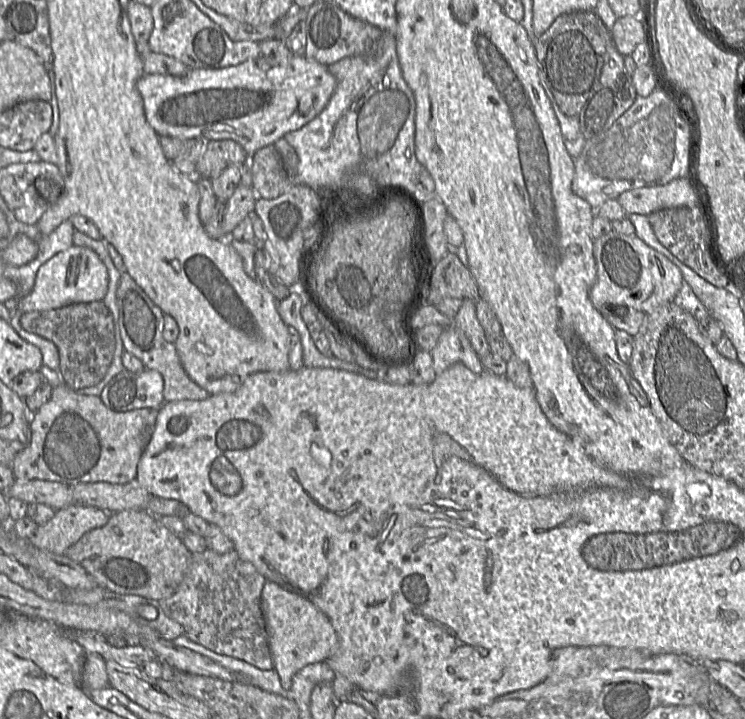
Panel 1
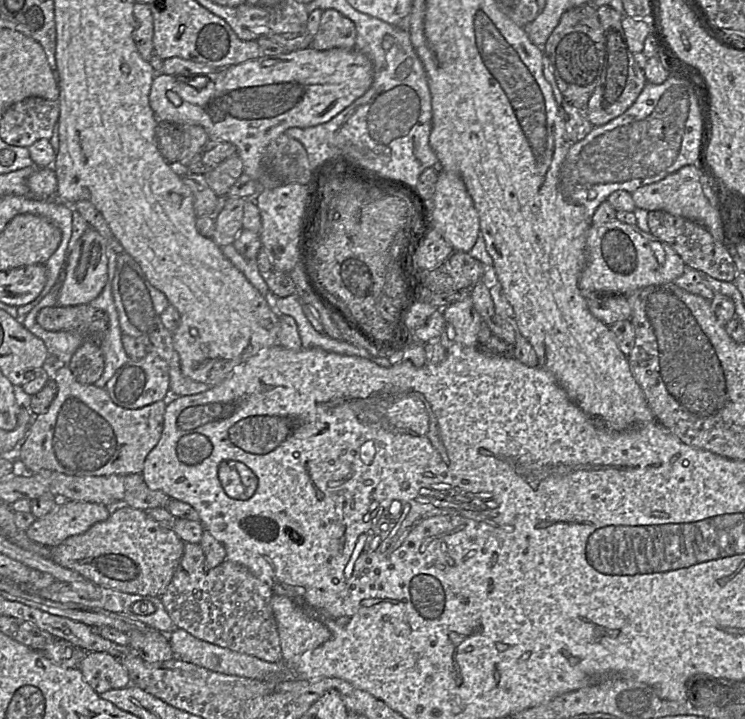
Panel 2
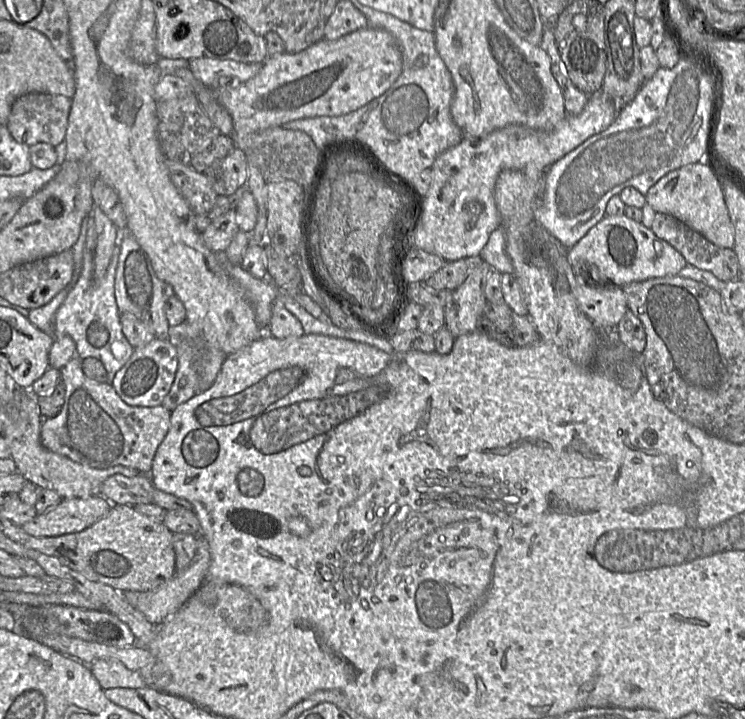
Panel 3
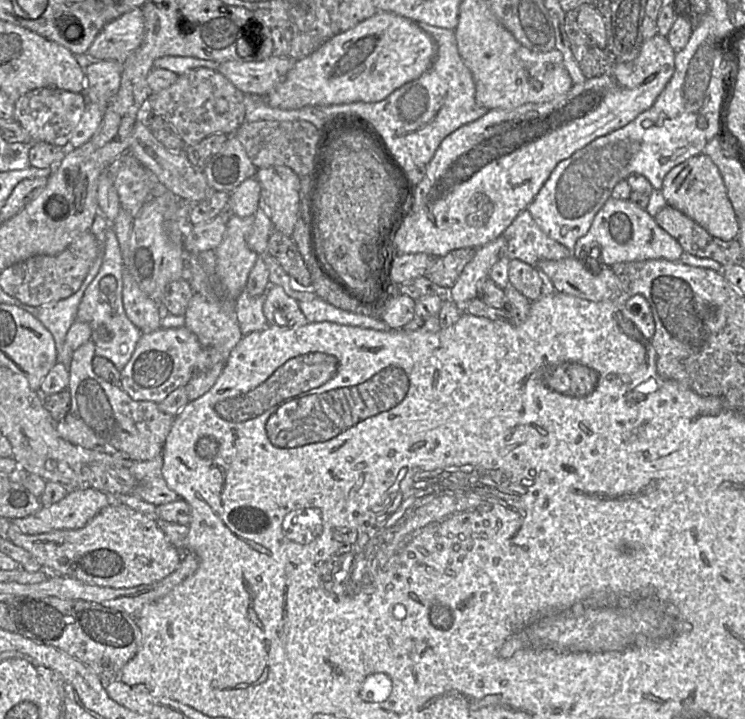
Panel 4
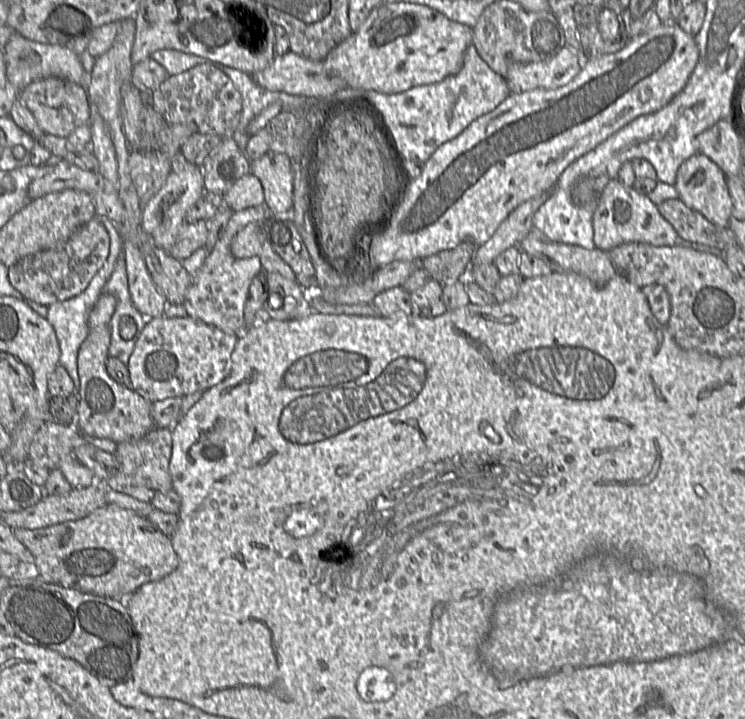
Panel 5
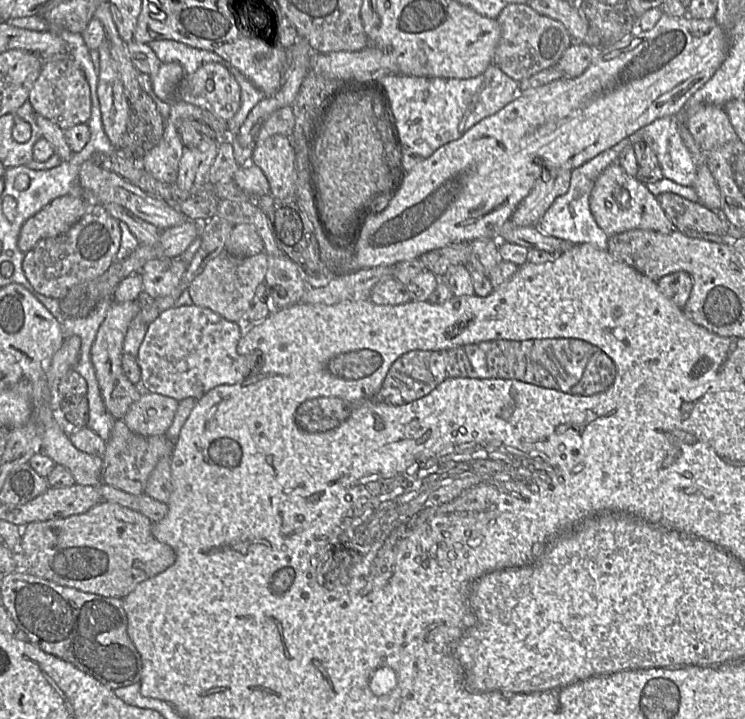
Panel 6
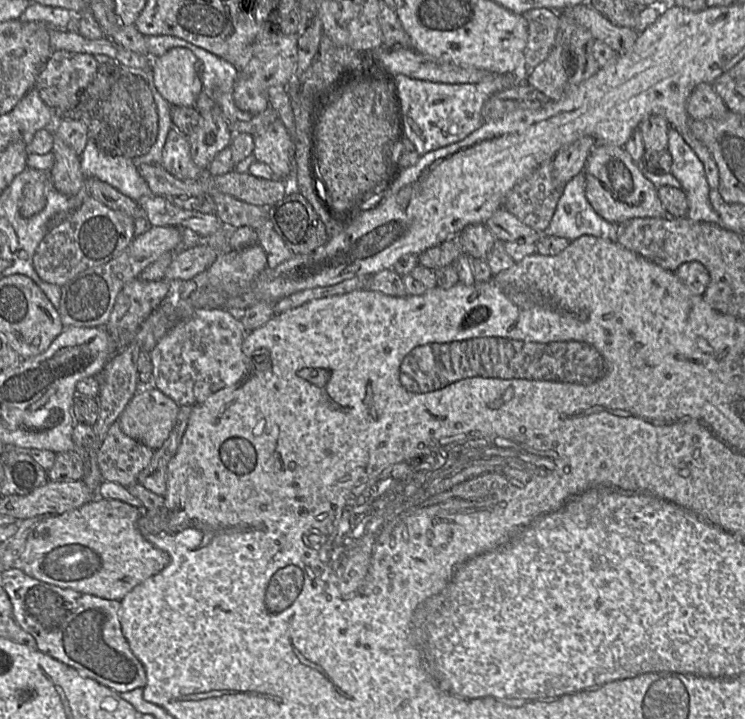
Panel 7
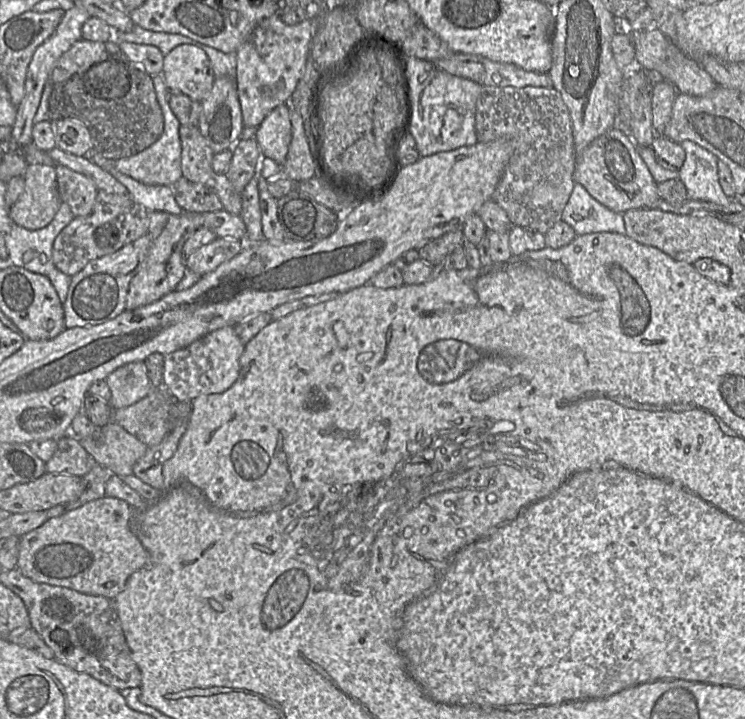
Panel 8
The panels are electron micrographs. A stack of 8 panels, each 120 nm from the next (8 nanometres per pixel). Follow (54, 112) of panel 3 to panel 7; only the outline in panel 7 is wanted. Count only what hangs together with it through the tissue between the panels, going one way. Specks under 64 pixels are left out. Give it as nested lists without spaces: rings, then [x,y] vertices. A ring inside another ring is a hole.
[[[53,51],[36,78],[34,88],[43,102],[54,112],[67,112],[79,100],[80,94],[94,78],[99,62],[92,54],[69,51]]]

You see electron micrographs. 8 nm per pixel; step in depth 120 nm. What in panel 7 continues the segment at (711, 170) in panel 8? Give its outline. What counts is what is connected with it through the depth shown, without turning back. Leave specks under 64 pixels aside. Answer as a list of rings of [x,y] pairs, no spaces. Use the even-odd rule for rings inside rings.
[[[672,127],[668,130],[667,150],[672,157],[670,173],[681,183],[688,200],[686,217],[696,222],[720,225],[720,218],[710,200],[710,187],[704,166],[692,148]]]

